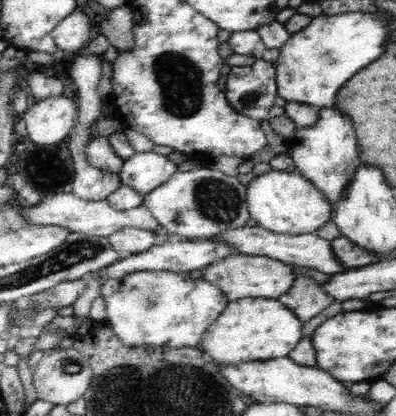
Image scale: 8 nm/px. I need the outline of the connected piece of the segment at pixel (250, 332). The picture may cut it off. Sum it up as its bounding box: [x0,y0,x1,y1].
[203,297,302,365]

